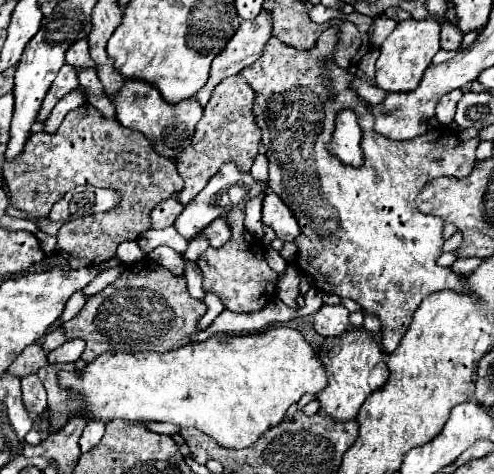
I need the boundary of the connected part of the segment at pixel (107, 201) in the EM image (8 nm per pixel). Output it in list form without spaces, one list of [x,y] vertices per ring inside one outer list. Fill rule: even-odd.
[[[93,189],[93,191],[95,191],[95,211],[111,211],[121,201],[121,193],[115,189]]]

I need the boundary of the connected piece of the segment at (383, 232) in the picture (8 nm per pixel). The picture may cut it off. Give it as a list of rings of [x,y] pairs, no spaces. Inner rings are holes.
[[[333,25],[329,27],[327,31],[321,33],[321,37],[317,39],[315,47],[311,49],[303,49],[303,51],[297,51],[295,47],[291,45],[285,45],[281,43],[277,37],[271,37],[265,45],[265,51],[263,55],[259,57],[259,61],[255,61],[253,65],[249,65],[247,69],[241,71],[241,75],[247,79],[247,83],[251,85],[251,89],[255,91],[255,103],[253,103],[253,115],[255,115],[255,123],[257,127],[261,129],[263,133],[263,139],[261,143],[267,147],[267,159],[269,159],[269,187],[271,191],[275,191],[283,203],[295,213],[297,221],[299,221],[299,227],[301,227],[301,235],[299,239],[295,241],[299,251],[297,251],[297,265],[301,267],[303,273],[307,273],[309,277],[313,277],[313,285],[323,291],[323,293],[335,293],[339,297],[349,297],[353,301],[357,301],[365,313],[369,315],[375,315],[379,321],[383,323],[381,325],[381,345],[383,345],[383,351],[385,353],[393,353],[397,349],[397,345],[401,343],[409,323],[413,321],[413,313],[417,311],[417,305],[431,293],[437,293],[437,291],[443,291],[443,289],[453,289],[457,293],[463,293],[467,291],[467,275],[461,275],[461,273],[455,273],[451,267],[441,267],[437,265],[437,259],[439,255],[443,253],[443,219],[437,217],[437,215],[425,215],[421,213],[417,207],[415,207],[415,197],[425,189],[425,185],[433,179],[439,179],[443,175],[453,175],[457,179],[463,179],[467,177],[471,171],[473,171],[473,165],[475,165],[475,149],[477,149],[477,139],[469,139],[469,141],[459,141],[457,133],[453,129],[445,129],[445,137],[443,137],[443,131],[427,131],[425,135],[421,137],[415,137],[415,139],[409,139],[409,141],[393,141],[393,139],[387,139],[385,135],[381,133],[375,133],[373,131],[373,117],[371,117],[371,111],[369,111],[369,105],[363,97],[359,97],[359,93],[351,87],[351,81],[357,79],[357,75],[353,75],[349,69],[343,69],[343,67],[337,67],[337,63],[333,61],[333,55],[335,55],[335,49],[337,49],[337,43],[339,43],[339,27]],[[343,109],[351,109],[359,115],[359,125],[363,129],[363,139],[361,139],[361,149],[363,149],[363,165],[361,167],[351,167],[351,165],[345,165],[341,163],[333,153],[327,151],[327,139],[333,139],[333,129],[335,129],[335,115]],[[375,175],[381,175],[381,183],[375,183]]]

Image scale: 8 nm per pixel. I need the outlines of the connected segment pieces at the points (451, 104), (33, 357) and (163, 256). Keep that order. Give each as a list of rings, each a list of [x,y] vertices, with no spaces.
[[[455,89],[447,95],[443,95],[443,99],[439,99],[437,103],[437,119],[441,125],[449,125],[451,123],[451,113],[455,113],[455,105],[457,101],[463,97],[463,91],[461,89]]]
[[[33,343],[15,359],[15,363],[11,363],[11,367],[7,371],[11,375],[23,379],[23,377],[35,373],[39,367],[45,367],[47,363],[49,363],[47,361],[47,351],[39,343]]]
[[[157,247],[157,249],[153,249],[149,253],[149,257],[155,259],[159,265],[171,269],[175,275],[183,275],[185,261],[183,261],[183,257],[175,249],[171,249],[171,247]]]

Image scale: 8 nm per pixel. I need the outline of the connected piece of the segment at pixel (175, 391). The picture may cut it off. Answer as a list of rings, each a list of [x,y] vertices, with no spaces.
[[[273,327],[253,335],[213,335],[207,341],[191,343],[167,353],[103,353],[81,371],[59,371],[59,387],[71,397],[79,397],[81,405],[71,413],[97,421],[133,421],[133,423],[173,423],[179,427],[197,427],[213,437],[219,445],[243,449],[255,443],[267,429],[285,419],[291,403],[305,393],[317,395],[327,385],[327,375],[319,353],[289,327]]]

